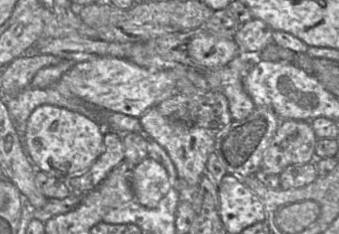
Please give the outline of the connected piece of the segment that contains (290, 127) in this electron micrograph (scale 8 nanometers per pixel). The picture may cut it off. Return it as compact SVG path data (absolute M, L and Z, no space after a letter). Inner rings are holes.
M284 119L263 155L260 170L279 175L294 164L307 164L316 159L318 140L311 120Z

